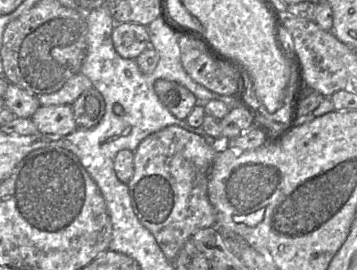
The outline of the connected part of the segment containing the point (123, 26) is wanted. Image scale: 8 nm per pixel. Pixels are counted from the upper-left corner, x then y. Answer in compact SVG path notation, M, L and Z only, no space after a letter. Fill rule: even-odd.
M116 23L112 41L116 52L125 59L135 60L150 47L148 28L139 23Z

